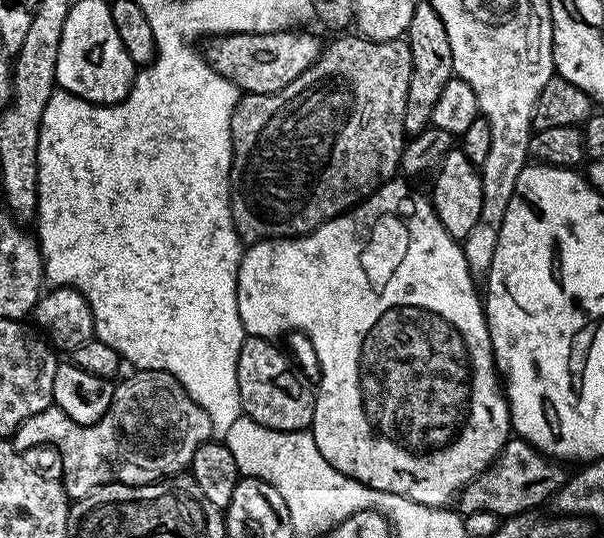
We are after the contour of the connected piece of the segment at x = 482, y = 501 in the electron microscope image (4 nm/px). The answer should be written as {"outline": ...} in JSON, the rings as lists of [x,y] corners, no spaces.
{"outline":[[[520,439],[505,442],[496,459],[471,484],[465,486],[455,498],[456,512],[462,517],[475,515],[475,511],[491,511],[499,518],[517,517],[521,513],[540,510],[545,500],[556,498],[567,480],[566,466],[556,459],[540,453],[535,446]]]}

